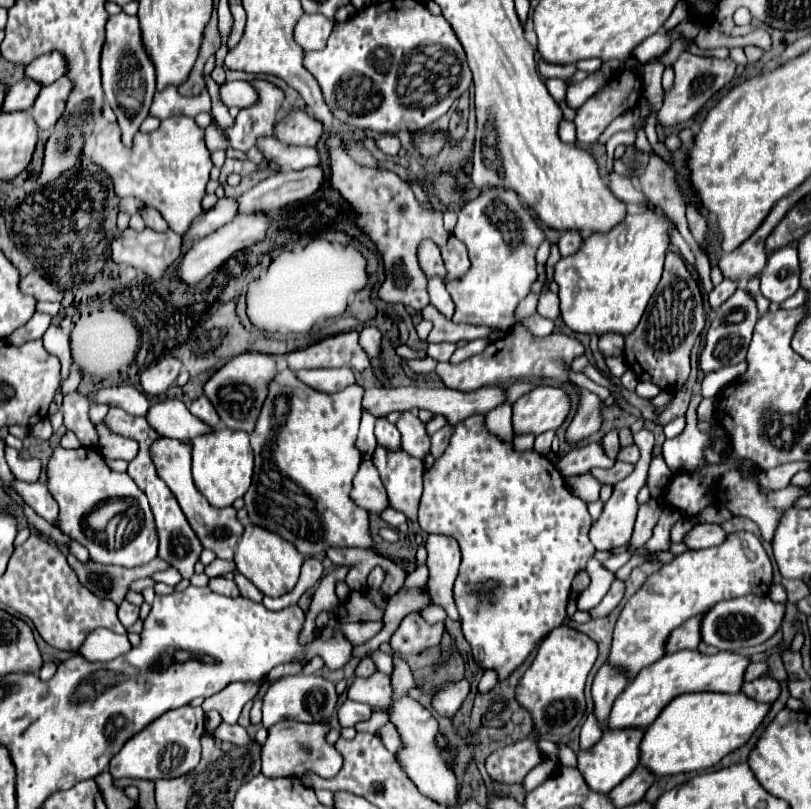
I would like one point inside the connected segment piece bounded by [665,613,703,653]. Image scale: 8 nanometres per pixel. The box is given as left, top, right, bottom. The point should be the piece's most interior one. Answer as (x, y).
(688, 636)

